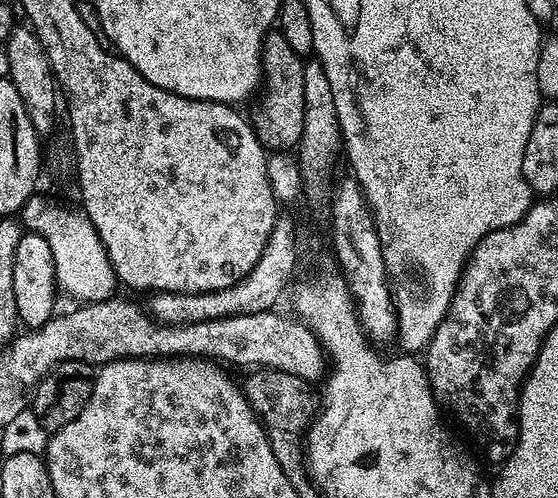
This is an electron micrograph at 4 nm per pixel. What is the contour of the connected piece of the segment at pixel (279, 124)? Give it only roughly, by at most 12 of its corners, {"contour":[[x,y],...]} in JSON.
{"contour":[[263,39],[264,148],[294,149],[305,126],[304,57]]}

